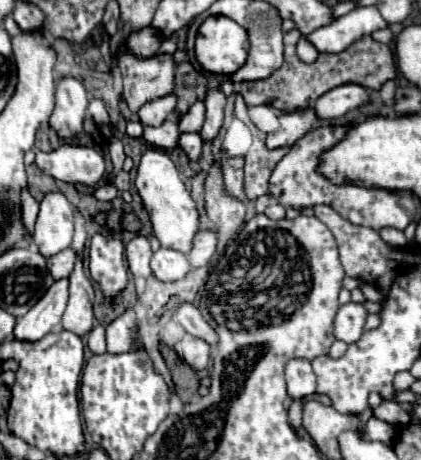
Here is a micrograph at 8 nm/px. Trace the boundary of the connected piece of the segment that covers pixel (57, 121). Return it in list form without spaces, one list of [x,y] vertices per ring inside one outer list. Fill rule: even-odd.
[[[63,78],[55,92],[55,110],[51,112],[49,124],[61,138],[71,138],[83,128],[83,118],[87,110],[87,92],[81,80]]]

